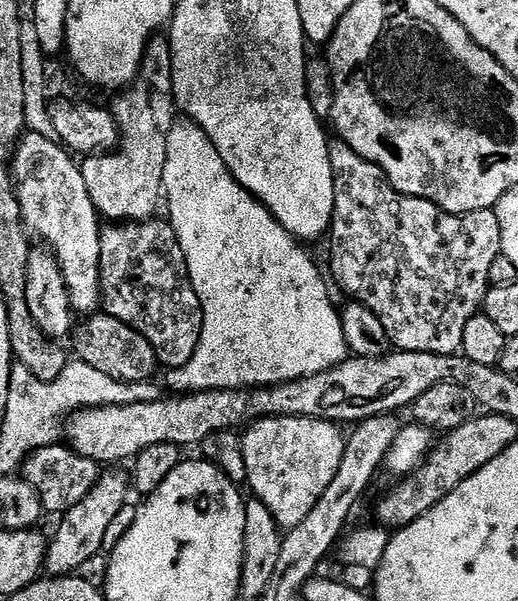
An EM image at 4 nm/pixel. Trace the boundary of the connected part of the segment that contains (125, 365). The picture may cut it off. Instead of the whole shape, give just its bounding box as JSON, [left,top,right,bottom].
[72,311,159,381]

